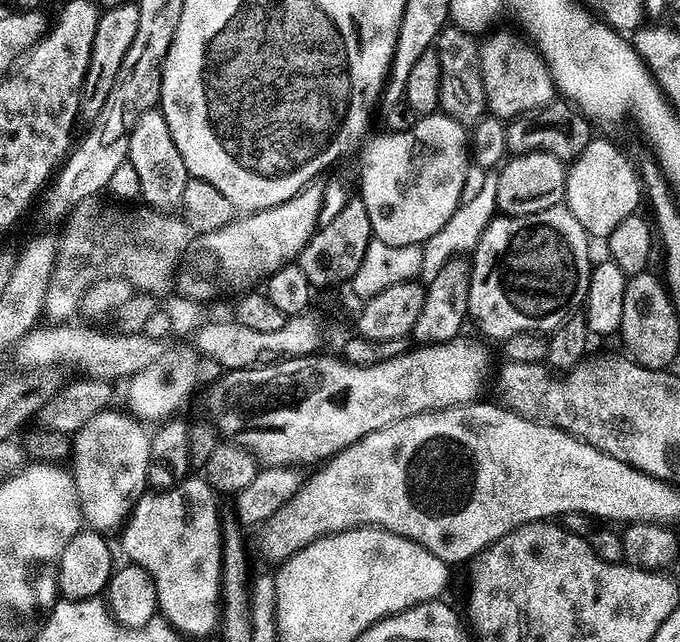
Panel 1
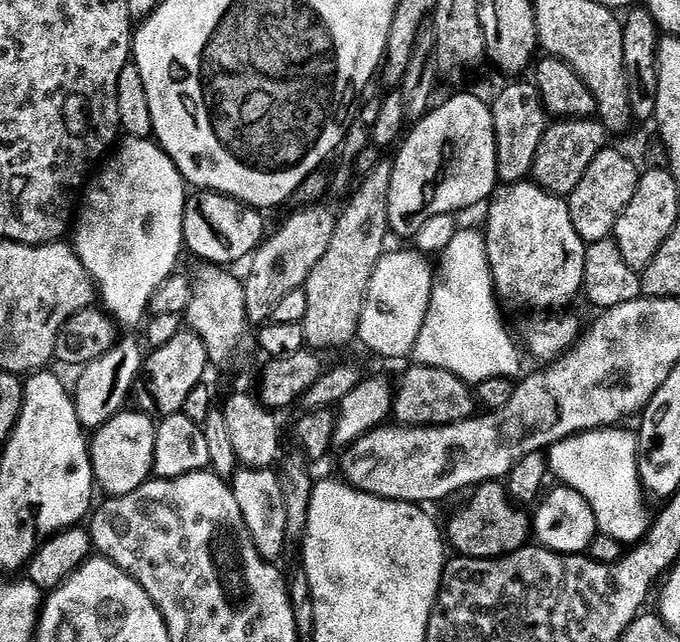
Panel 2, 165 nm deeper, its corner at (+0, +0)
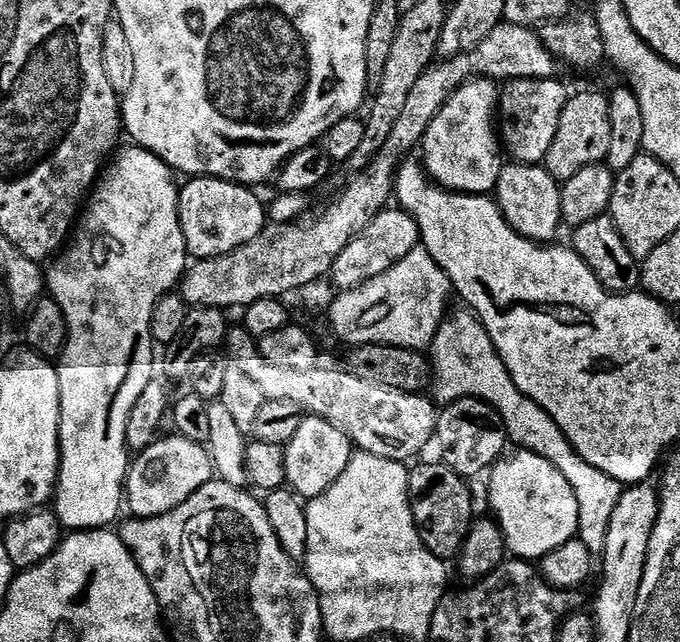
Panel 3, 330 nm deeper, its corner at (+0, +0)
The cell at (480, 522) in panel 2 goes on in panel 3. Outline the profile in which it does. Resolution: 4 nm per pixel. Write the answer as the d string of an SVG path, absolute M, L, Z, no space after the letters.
M442 462L420 464L408 473L408 496L412 500L412 513L418 534L439 560L448 562L460 553L466 534L474 519L472 513L472 492L468 489L469 481L458 475L450 466Z

